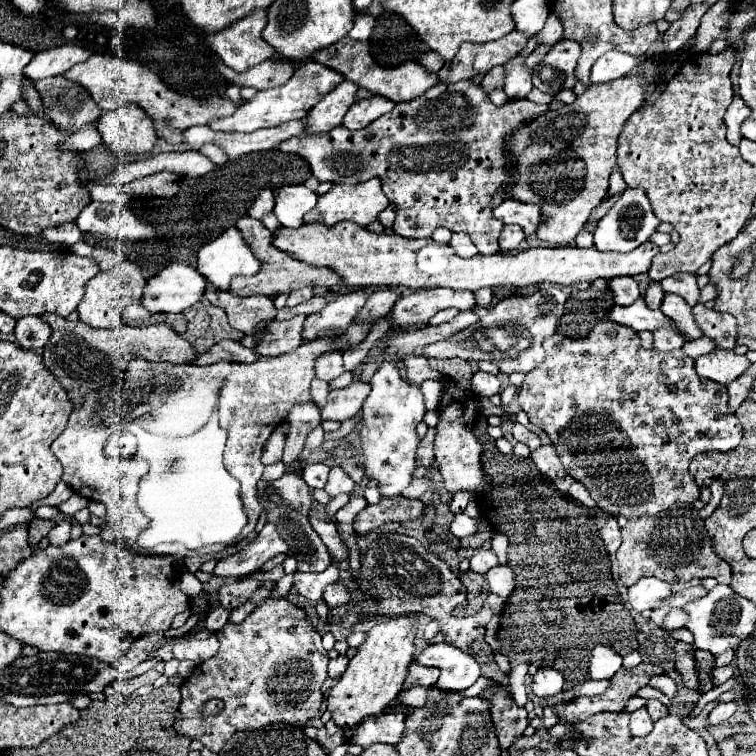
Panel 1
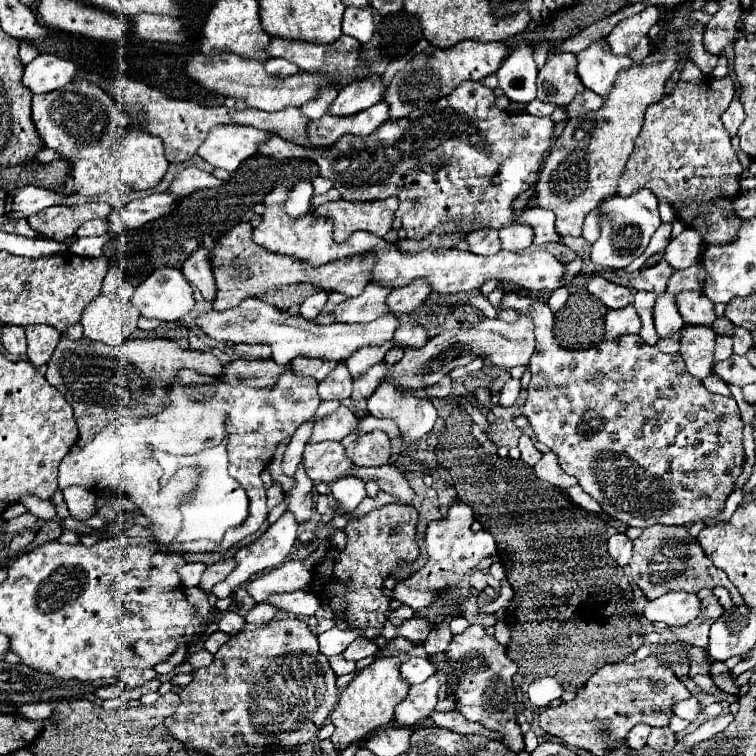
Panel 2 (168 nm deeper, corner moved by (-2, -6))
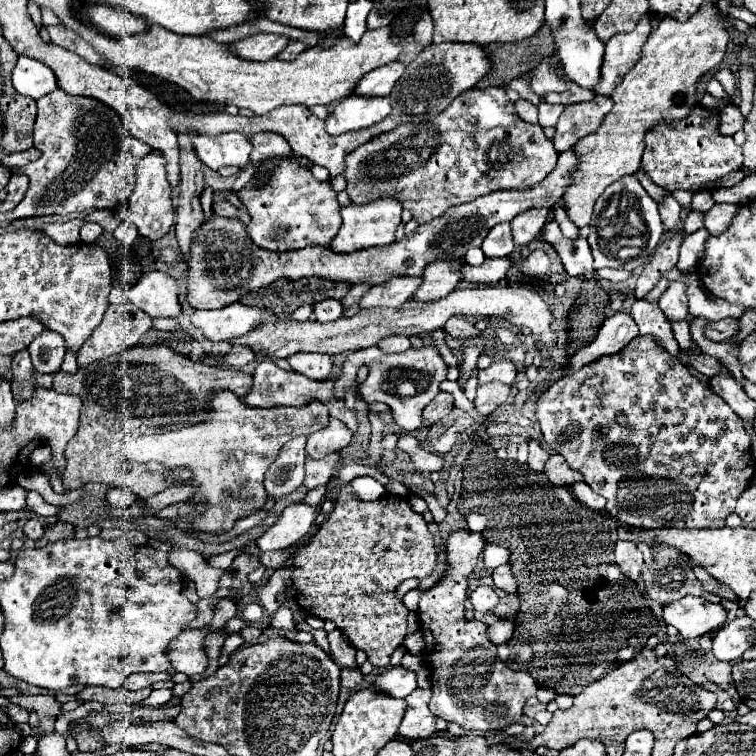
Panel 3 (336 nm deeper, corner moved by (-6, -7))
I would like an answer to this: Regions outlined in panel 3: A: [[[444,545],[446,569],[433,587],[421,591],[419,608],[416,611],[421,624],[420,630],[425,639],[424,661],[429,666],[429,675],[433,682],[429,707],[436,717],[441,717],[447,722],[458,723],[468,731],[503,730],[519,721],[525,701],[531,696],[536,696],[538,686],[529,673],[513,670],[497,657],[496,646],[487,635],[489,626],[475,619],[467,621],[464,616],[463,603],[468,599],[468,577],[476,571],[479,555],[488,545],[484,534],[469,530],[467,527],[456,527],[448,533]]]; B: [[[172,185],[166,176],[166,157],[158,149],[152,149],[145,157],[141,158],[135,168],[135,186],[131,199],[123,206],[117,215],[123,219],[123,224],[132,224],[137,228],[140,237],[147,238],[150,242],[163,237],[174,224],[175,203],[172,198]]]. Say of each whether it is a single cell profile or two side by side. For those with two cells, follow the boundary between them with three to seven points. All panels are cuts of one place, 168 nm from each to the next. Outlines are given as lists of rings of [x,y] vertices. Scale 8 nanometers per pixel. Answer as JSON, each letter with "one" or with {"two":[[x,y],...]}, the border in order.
{"A":"one","B":"one"}

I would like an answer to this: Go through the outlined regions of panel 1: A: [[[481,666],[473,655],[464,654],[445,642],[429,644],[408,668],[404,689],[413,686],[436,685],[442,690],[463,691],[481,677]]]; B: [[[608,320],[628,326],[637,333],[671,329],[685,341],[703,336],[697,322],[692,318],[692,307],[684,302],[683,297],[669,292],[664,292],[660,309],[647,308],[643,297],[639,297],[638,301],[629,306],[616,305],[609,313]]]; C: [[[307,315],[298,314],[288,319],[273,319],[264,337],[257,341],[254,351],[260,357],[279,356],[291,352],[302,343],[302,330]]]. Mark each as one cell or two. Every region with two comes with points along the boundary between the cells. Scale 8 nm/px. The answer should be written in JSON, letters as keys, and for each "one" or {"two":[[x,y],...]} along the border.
{"A":{"two":[[414,660],[423,665],[433,665],[438,669],[439,674],[436,684]]},"B":{"two":[[659,309],[670,316],[691,337]]},"C":"one"}

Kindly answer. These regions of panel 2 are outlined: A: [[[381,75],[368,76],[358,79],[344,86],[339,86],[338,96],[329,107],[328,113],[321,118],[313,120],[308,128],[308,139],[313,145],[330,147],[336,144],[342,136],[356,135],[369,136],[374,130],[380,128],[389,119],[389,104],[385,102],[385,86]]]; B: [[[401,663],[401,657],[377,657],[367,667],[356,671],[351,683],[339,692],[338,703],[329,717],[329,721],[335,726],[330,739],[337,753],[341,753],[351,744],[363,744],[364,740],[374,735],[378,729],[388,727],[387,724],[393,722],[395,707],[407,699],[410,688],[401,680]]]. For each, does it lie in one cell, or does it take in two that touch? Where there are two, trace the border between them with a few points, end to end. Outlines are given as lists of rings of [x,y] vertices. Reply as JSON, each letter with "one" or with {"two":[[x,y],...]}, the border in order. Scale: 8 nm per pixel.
{"A":{"two":[[384,99],[354,113],[346,115],[328,113]]},"B":"one"}

